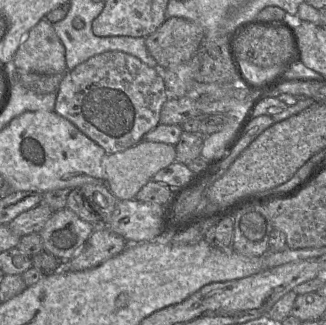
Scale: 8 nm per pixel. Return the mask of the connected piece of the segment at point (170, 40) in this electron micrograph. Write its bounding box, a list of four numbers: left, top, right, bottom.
[145,17,203,70]

